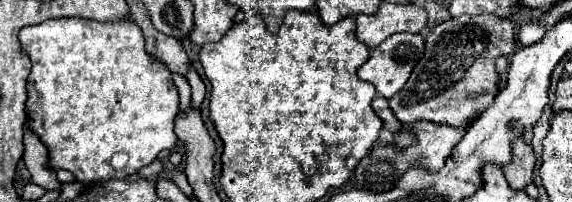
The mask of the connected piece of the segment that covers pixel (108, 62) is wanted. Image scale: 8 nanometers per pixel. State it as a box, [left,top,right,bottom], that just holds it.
[19,17,179,185]

